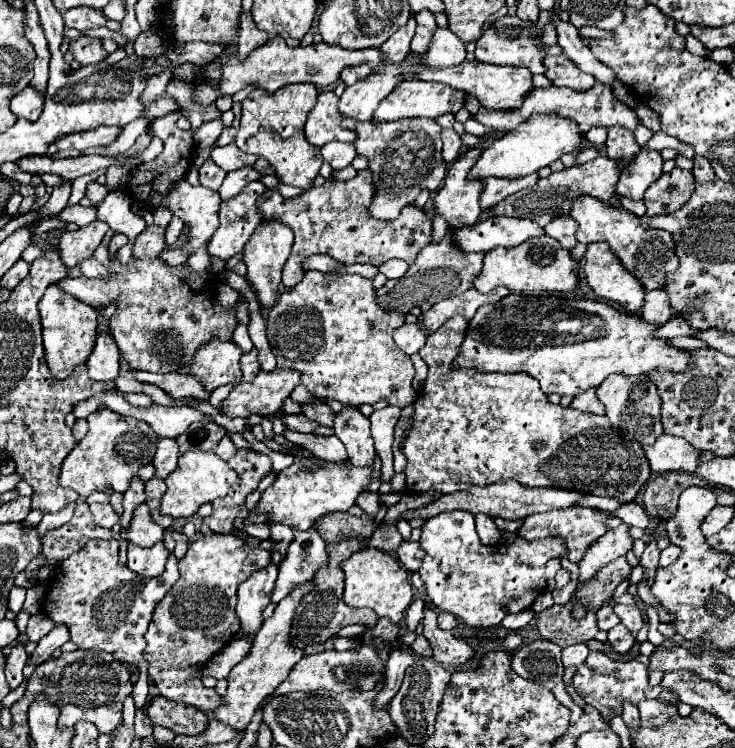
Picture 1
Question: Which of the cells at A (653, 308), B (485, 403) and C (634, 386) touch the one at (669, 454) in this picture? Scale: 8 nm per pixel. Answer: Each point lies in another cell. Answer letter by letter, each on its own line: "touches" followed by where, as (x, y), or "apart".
A: apart
B: touches (647, 459)
C: touches (653, 442)

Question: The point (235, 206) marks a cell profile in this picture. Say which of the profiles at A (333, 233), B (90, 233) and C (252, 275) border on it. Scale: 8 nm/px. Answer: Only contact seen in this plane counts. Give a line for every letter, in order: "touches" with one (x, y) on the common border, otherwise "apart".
A: touches (258, 206)
B: apart
C: touches (251, 235)

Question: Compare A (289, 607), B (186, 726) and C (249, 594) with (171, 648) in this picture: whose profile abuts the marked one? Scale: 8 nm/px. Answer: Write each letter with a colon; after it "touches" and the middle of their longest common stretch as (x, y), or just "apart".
A: touches (218, 705)
B: touches (183, 703)
C: touches (237, 590)

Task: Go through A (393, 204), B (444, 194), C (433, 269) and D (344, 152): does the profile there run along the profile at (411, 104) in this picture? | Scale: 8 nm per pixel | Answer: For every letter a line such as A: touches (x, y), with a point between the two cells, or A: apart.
A: touches (400, 119)
B: apart
C: apart
D: apart

